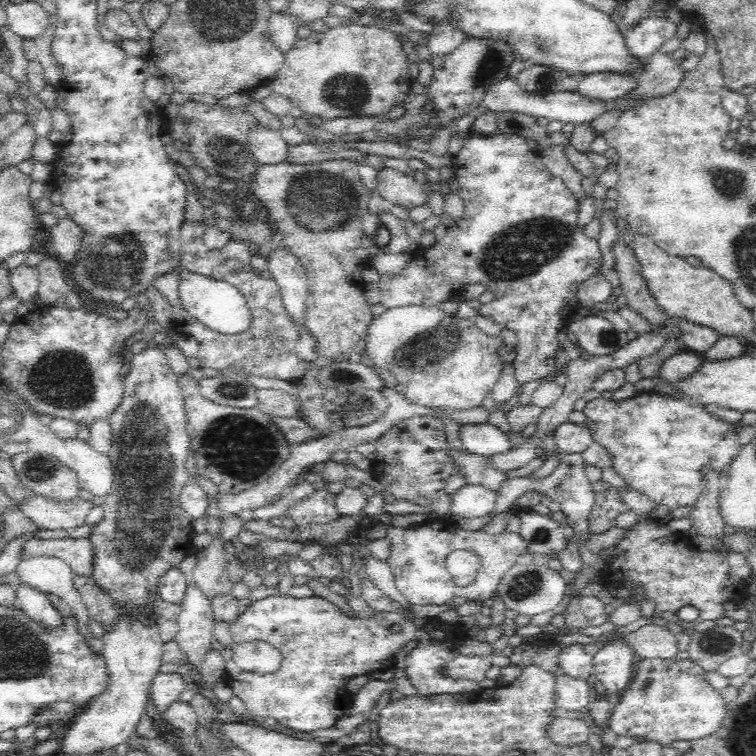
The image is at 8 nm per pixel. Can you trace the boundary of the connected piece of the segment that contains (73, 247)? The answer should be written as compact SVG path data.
M69 218L62 219L49 230L50 252L66 266L78 264L78 254L84 240L84 230Z

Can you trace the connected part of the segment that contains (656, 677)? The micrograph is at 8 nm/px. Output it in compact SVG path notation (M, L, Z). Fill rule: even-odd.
M689 659L637 660L635 676L620 700L614 702L609 726L619 735L646 737L669 746L672 740L688 740L712 734L724 713L722 696L704 679L702 669Z

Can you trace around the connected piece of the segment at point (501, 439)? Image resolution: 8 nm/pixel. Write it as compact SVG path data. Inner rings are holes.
M490 424L462 427L460 436L466 449L491 457L506 454L516 445L507 432Z

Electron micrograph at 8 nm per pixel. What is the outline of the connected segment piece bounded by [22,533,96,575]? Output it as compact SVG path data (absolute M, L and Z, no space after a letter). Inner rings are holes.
M64 533L51 539L34 538L24 544L24 556L45 554L65 560L73 573L89 575L94 570L96 547L94 541L80 538L75 533Z

